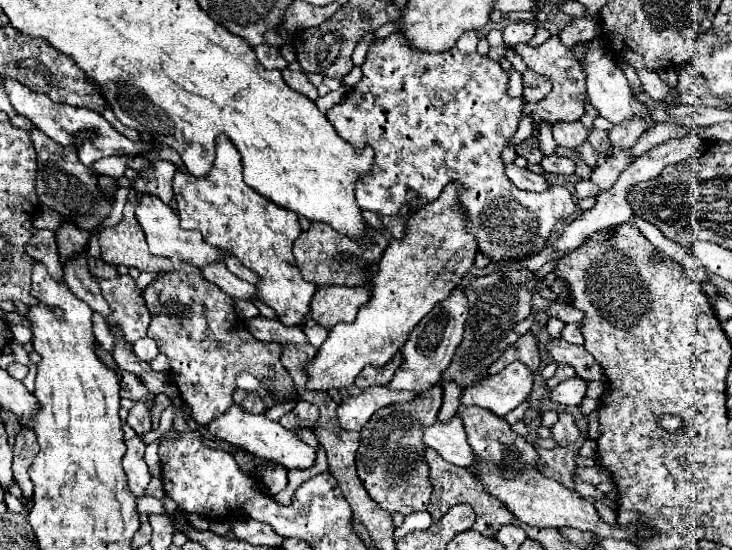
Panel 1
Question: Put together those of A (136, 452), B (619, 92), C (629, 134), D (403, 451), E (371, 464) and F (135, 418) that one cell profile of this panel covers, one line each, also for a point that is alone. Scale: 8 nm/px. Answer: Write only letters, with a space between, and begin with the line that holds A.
A
B
C
D E
F

